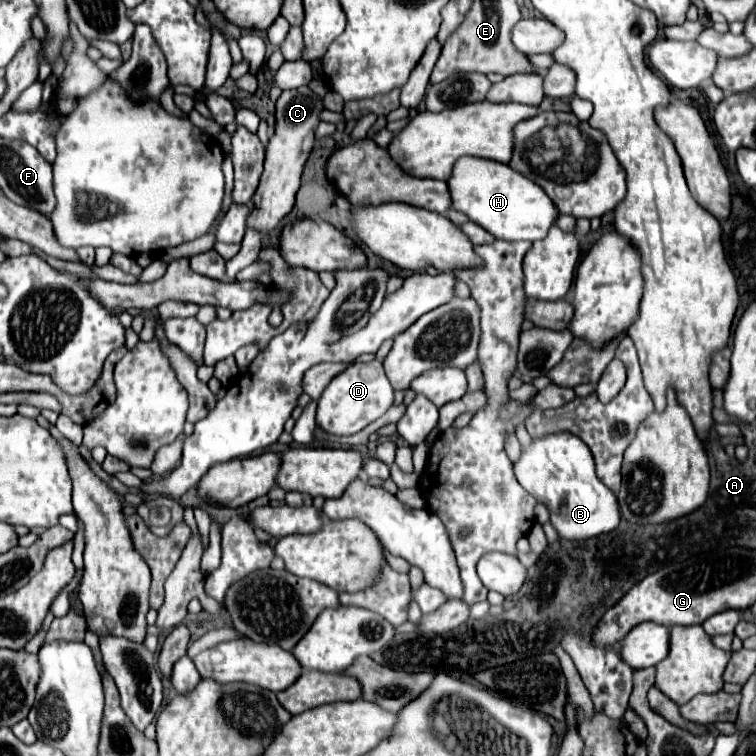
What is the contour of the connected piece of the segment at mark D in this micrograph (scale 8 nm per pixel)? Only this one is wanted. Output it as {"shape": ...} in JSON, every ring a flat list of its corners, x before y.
{"shape":[[376,359,372,363,354,363,340,371,324,389,318,401,316,425,332,435,354,435,366,425,382,417,394,405,394,389,386,379,382,363]]}

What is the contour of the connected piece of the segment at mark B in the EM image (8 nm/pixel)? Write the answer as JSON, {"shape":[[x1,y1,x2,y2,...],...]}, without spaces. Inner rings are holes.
{"shape":[[568,431,550,433,550,435,544,435,542,439,532,439,530,445,522,447,522,453,520,453,518,461,514,463,514,475,516,475,518,483,538,503,546,505,546,509,550,511,550,523,554,525,554,529,564,539,596,537,600,533,608,533,608,531,616,529,616,525,620,521,616,495,598,479,596,467,594,467,594,457,592,457,590,449,586,447,586,443,582,443,582,439,578,439,574,435,568,435]]}

